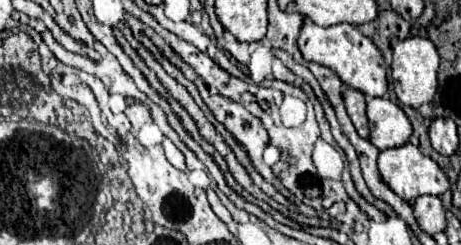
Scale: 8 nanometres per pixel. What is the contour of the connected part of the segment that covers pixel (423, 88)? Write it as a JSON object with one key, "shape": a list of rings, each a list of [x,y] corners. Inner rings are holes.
{"shape":[[[409,37],[399,41],[393,47],[393,83],[395,83],[395,93],[399,101],[411,107],[421,107],[423,103],[429,103],[437,91],[437,71],[439,71],[439,53],[437,47],[433,45],[431,39],[427,37]]]}

